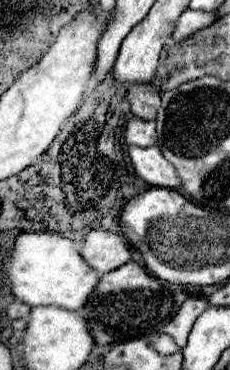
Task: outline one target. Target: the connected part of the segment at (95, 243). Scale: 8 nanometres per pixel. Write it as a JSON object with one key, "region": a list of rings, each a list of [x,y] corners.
{"region":[[[103,229],[89,231],[79,253],[101,275],[121,267],[131,259],[131,247],[127,241],[121,235]]]}

